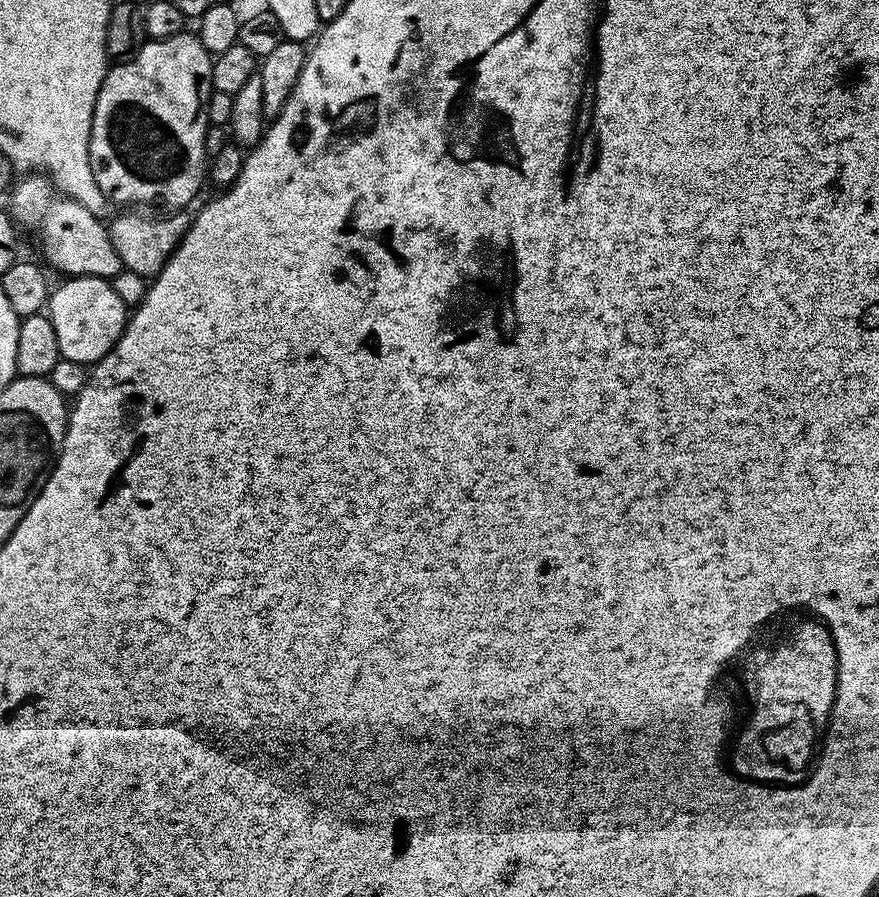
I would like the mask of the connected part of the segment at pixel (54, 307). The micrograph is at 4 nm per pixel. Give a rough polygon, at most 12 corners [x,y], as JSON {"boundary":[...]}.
{"boundary":[[73,276],[46,314],[63,359],[97,364],[130,309],[111,280]]}

